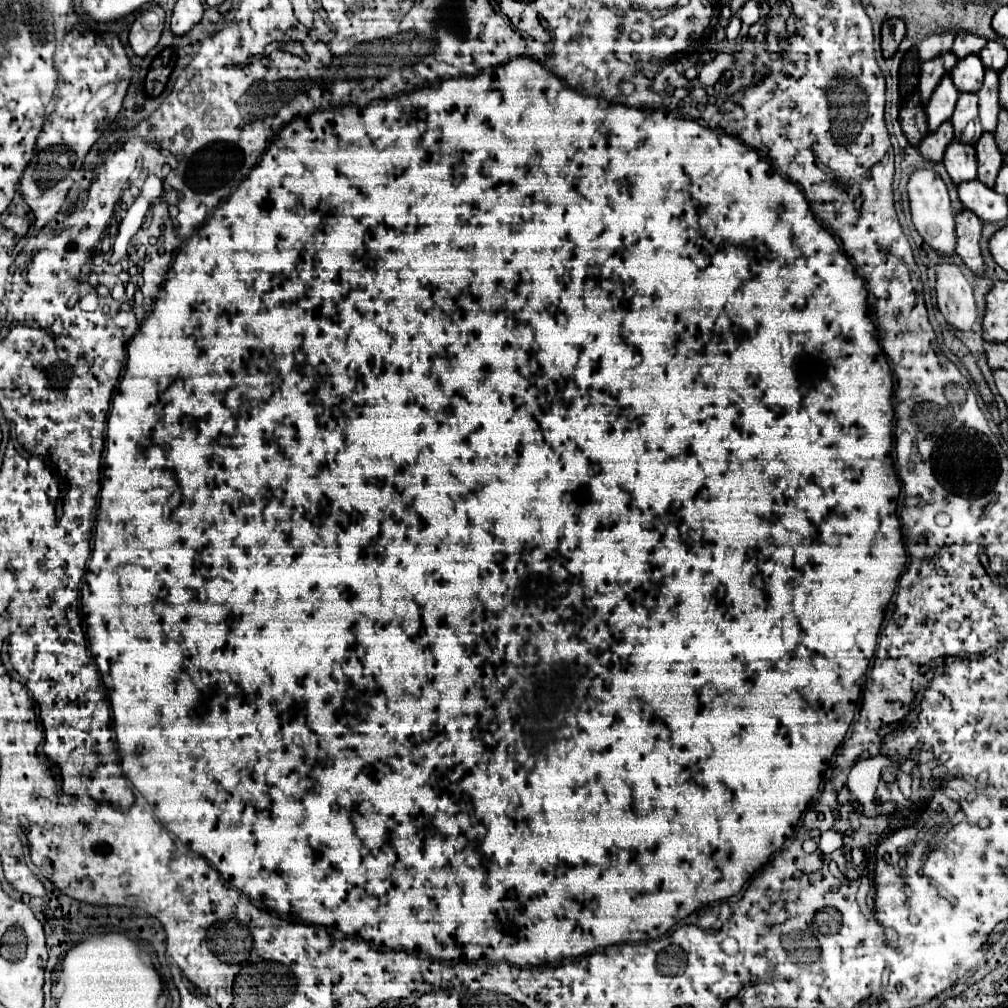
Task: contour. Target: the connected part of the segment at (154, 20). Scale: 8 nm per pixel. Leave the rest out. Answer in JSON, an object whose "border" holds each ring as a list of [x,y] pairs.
{"border":[[[157,4],[143,10],[137,16],[129,32],[129,44],[137,56],[145,56],[151,48],[155,48],[163,32],[163,24],[165,24],[165,12]]]}

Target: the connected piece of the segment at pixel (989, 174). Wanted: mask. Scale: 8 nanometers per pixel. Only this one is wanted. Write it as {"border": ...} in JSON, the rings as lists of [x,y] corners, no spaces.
{"border":[[[983,134],[983,138],[975,144],[977,150],[977,162],[979,162],[979,180],[987,186],[995,186],[995,178],[1003,166],[1003,154],[999,152],[993,134]]]}

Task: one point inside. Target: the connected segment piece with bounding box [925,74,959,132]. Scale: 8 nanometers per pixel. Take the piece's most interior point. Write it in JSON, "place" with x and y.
{"place":[942,103]}

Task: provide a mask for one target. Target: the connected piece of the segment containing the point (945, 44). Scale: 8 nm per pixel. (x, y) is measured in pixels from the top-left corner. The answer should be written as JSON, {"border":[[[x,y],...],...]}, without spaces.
{"border":[[[941,32],[941,34],[927,36],[921,42],[921,46],[919,46],[919,60],[921,62],[927,62],[931,58],[937,58],[937,56],[949,52],[951,50],[951,44],[953,44],[953,38],[955,38],[953,32]]]}

